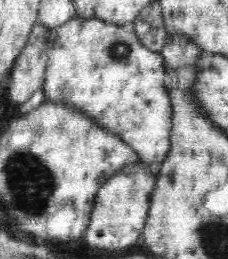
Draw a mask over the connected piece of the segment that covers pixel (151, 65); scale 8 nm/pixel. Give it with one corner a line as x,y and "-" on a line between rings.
73,17
51,29
48,36
47,65
44,74
44,97
47,101
67,103
69,107
89,115
99,127
121,137
129,144
140,161
161,164
169,154
172,127
172,102
168,93
166,67
160,52
153,52
139,42
132,25
118,25
94,18

